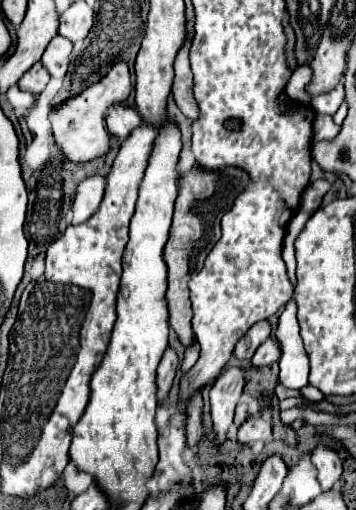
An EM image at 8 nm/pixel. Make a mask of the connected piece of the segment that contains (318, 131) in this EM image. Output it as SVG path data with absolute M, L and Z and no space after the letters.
M317 114L315 116L315 124L313 124L313 142L321 142L321 140L331 140L335 138L339 132L339 126L333 124L331 116L323 116Z

